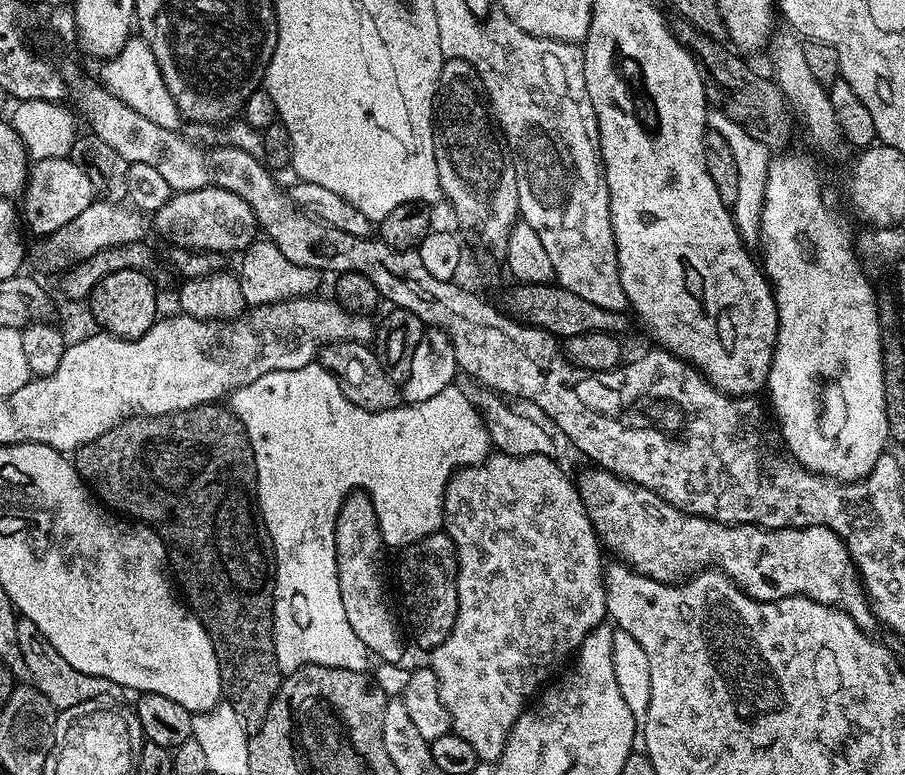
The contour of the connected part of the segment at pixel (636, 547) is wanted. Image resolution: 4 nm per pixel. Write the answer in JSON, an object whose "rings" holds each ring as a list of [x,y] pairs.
{"rings":[[[588,466],[578,480],[580,501],[592,519],[592,527],[603,545],[638,574],[661,580],[663,584],[683,581],[697,572],[715,570],[724,572],[745,594],[755,600],[781,600],[787,596],[805,596],[846,613],[862,629],[872,630],[878,621],[868,602],[868,593],[856,570],[856,563],[848,552],[844,539],[826,526],[810,528],[759,528],[757,524],[723,524],[705,516],[693,516],[672,504],[667,504],[658,494],[629,480],[623,480],[599,466]]]}

